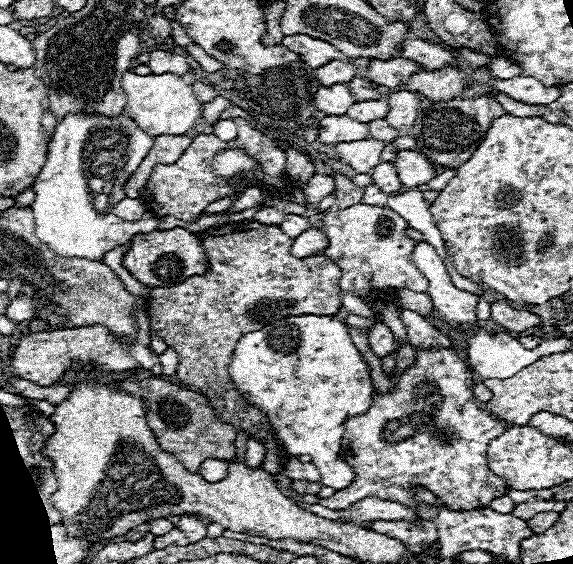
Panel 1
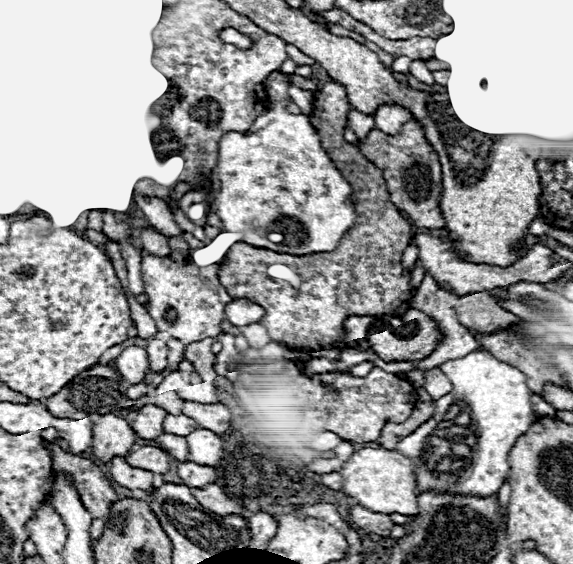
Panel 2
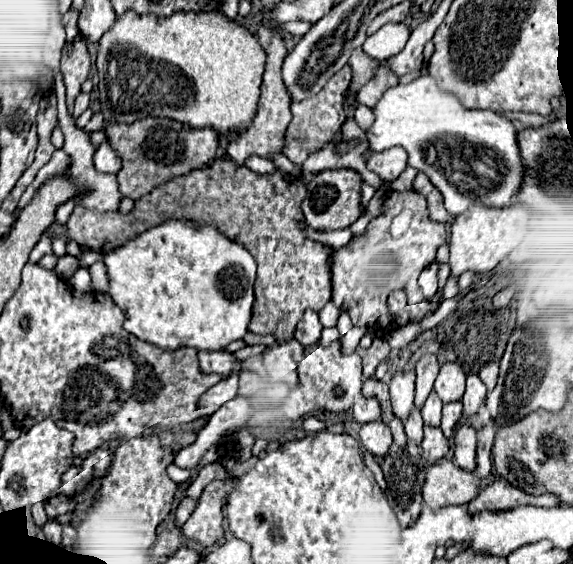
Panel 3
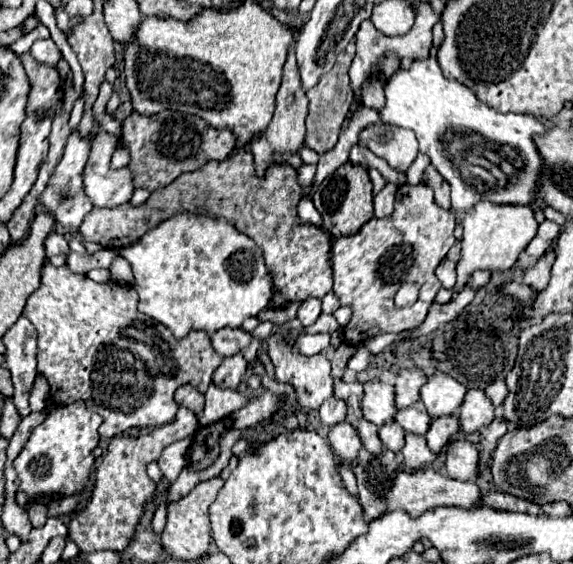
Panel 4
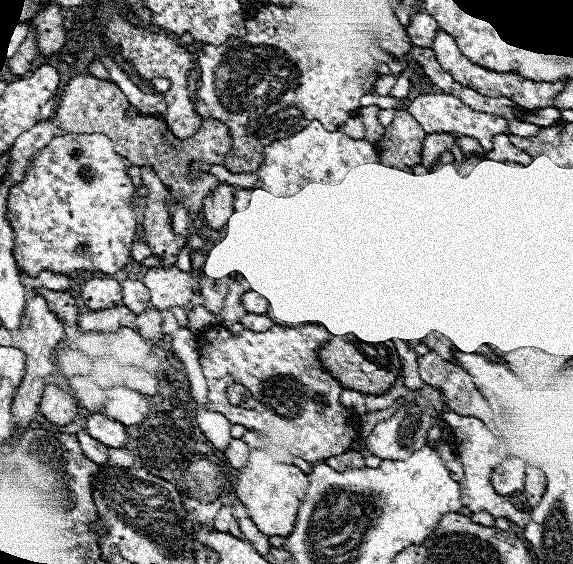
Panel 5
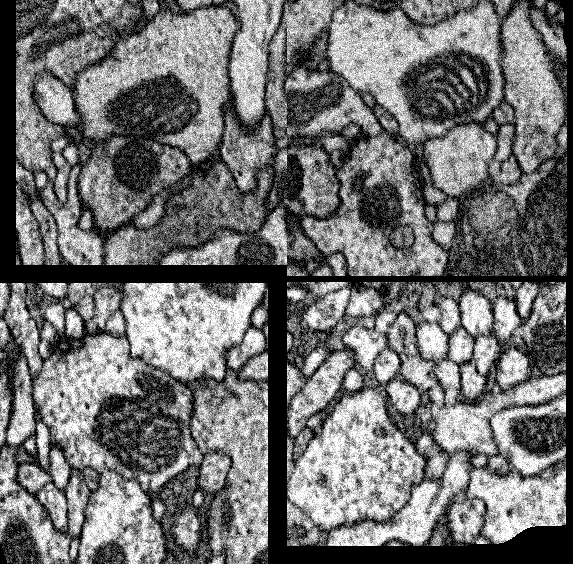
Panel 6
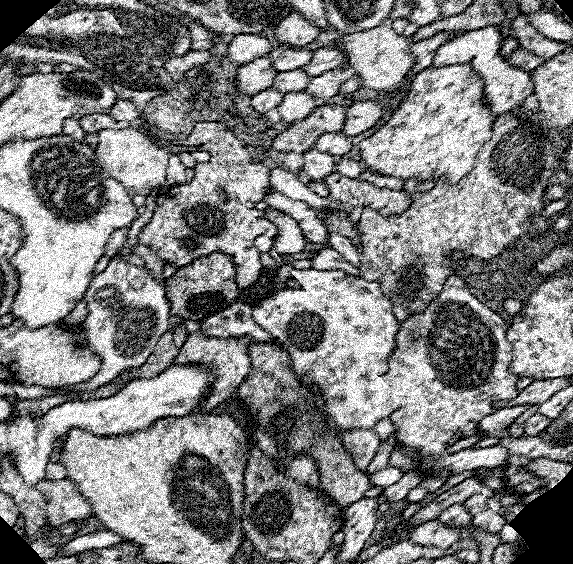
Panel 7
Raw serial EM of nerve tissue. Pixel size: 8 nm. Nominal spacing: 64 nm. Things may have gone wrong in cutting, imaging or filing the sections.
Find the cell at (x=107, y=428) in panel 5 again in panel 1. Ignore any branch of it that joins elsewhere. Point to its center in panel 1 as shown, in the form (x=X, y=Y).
(x=335, y=70)

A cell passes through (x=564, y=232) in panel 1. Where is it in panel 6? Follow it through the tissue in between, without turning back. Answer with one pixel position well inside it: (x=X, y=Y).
(x=361, y=468)

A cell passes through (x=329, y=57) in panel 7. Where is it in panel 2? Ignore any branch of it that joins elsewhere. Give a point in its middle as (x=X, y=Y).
(x=148, y=424)

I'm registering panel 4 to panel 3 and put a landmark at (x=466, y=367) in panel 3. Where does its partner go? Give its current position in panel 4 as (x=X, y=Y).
(x=465, y=379)

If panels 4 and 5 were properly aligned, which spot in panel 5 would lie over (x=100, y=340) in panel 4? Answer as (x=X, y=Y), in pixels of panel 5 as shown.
(x=296, y=71)

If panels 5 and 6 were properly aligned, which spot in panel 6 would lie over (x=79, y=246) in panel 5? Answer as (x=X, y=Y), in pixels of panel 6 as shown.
(x=384, y=436)

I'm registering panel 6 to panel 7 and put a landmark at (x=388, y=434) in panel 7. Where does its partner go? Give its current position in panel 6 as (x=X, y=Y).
(x=112, y=323)

